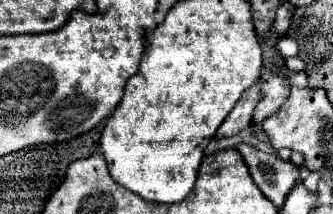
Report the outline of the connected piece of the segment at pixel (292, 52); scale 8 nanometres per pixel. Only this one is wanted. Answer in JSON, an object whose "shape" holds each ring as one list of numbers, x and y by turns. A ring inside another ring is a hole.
{"shape":[[282,37,282,39,278,41,278,51,282,53,284,59,296,57,296,55,298,55,298,43,296,43,294,39,290,39,290,37]]}

